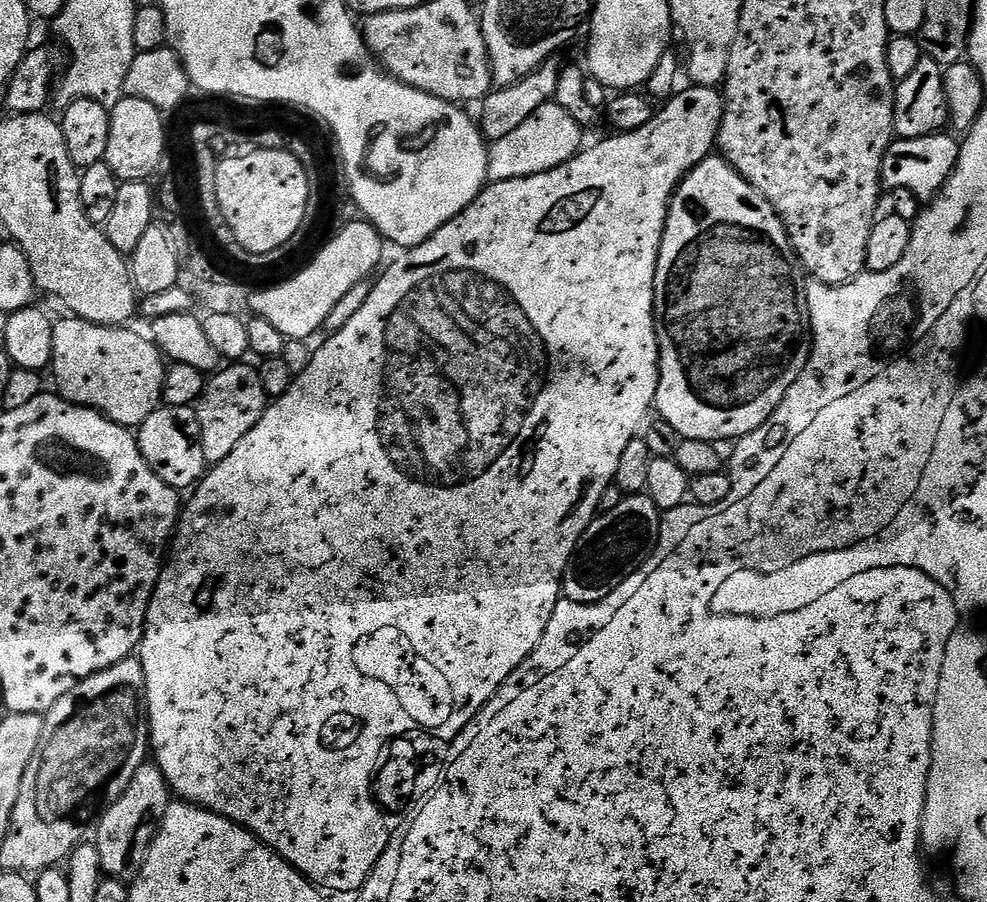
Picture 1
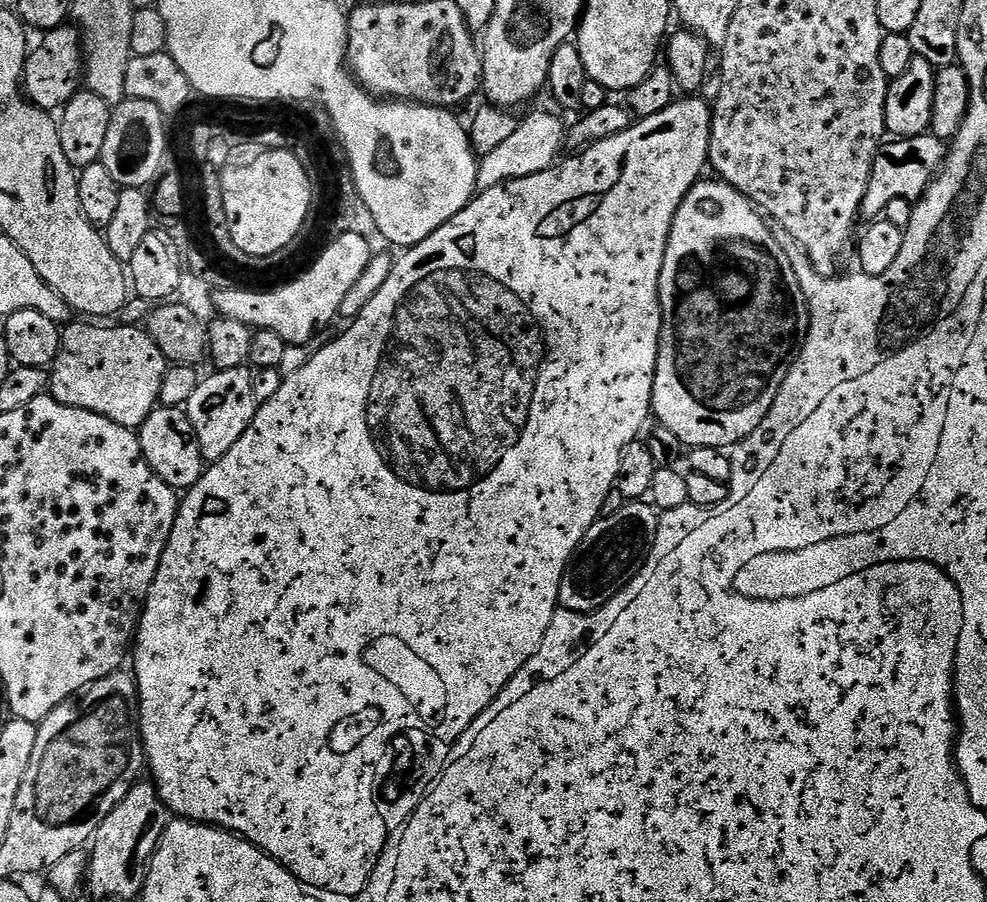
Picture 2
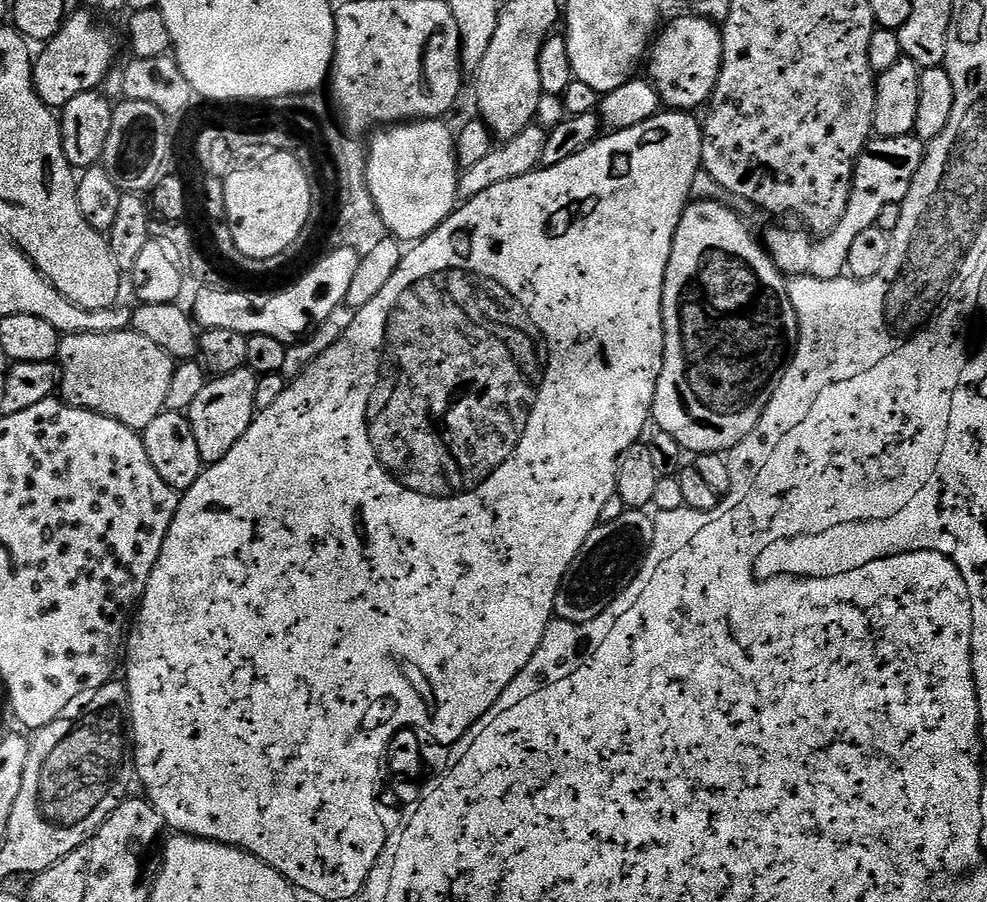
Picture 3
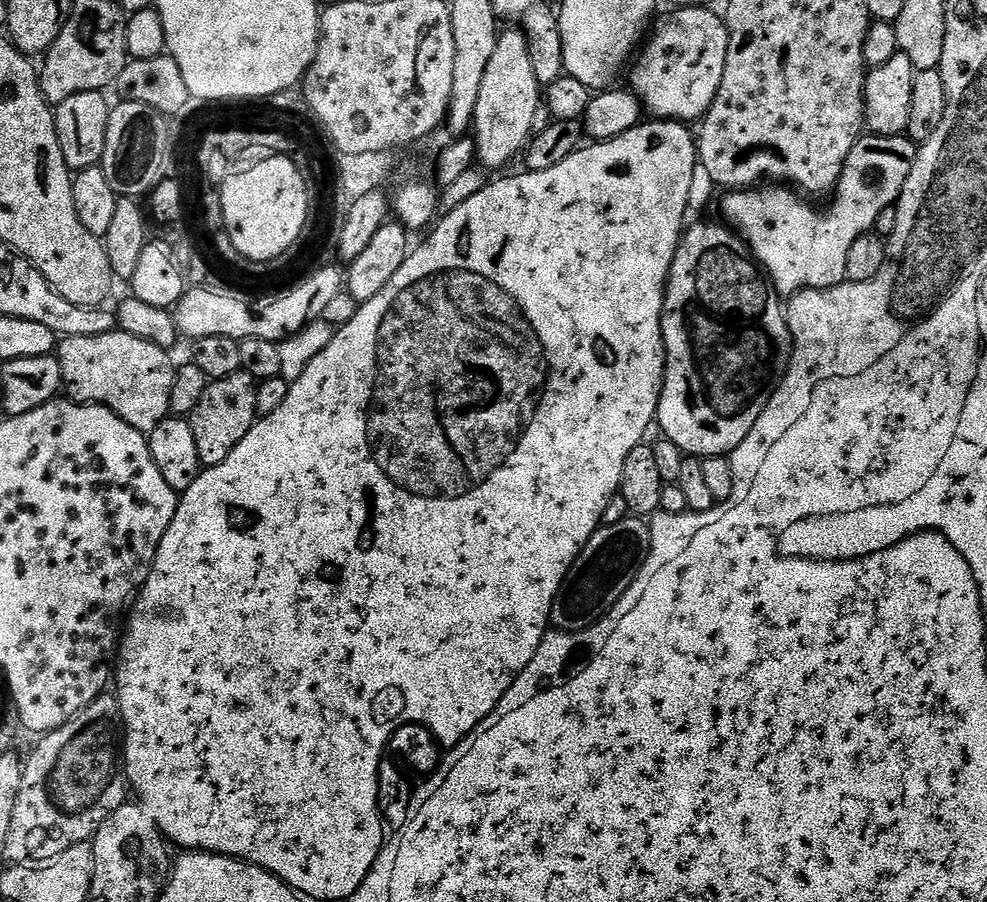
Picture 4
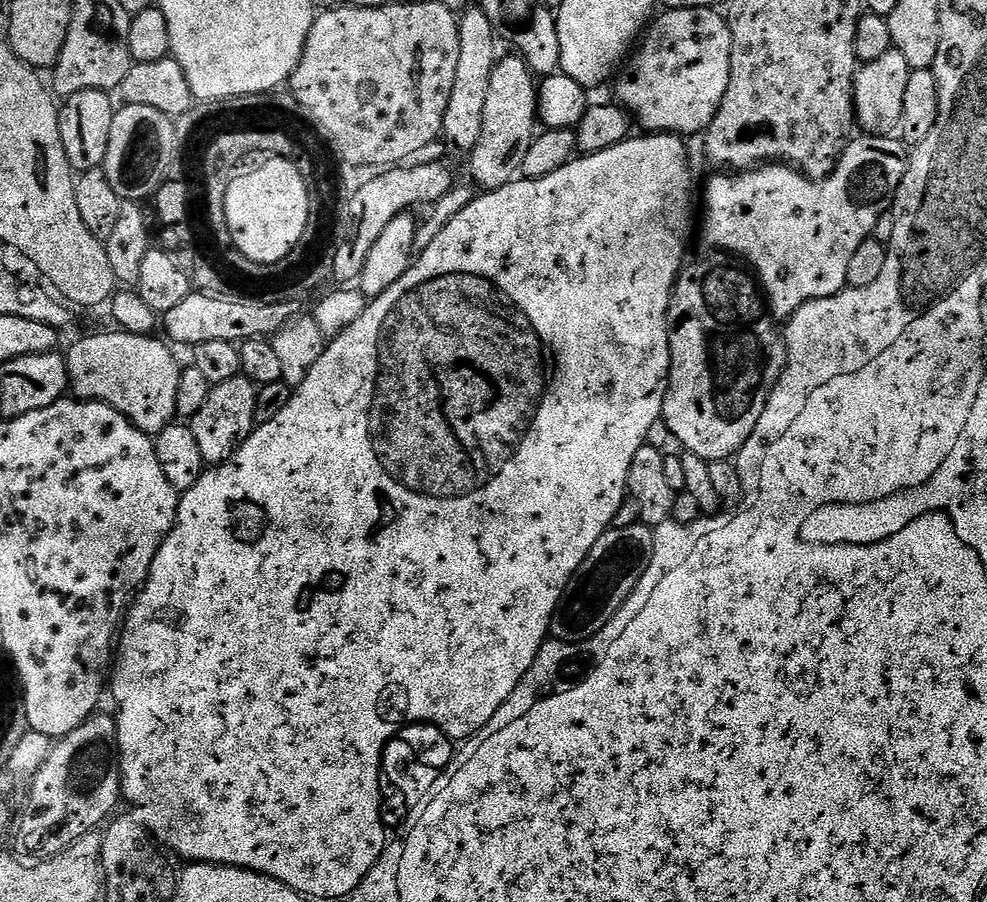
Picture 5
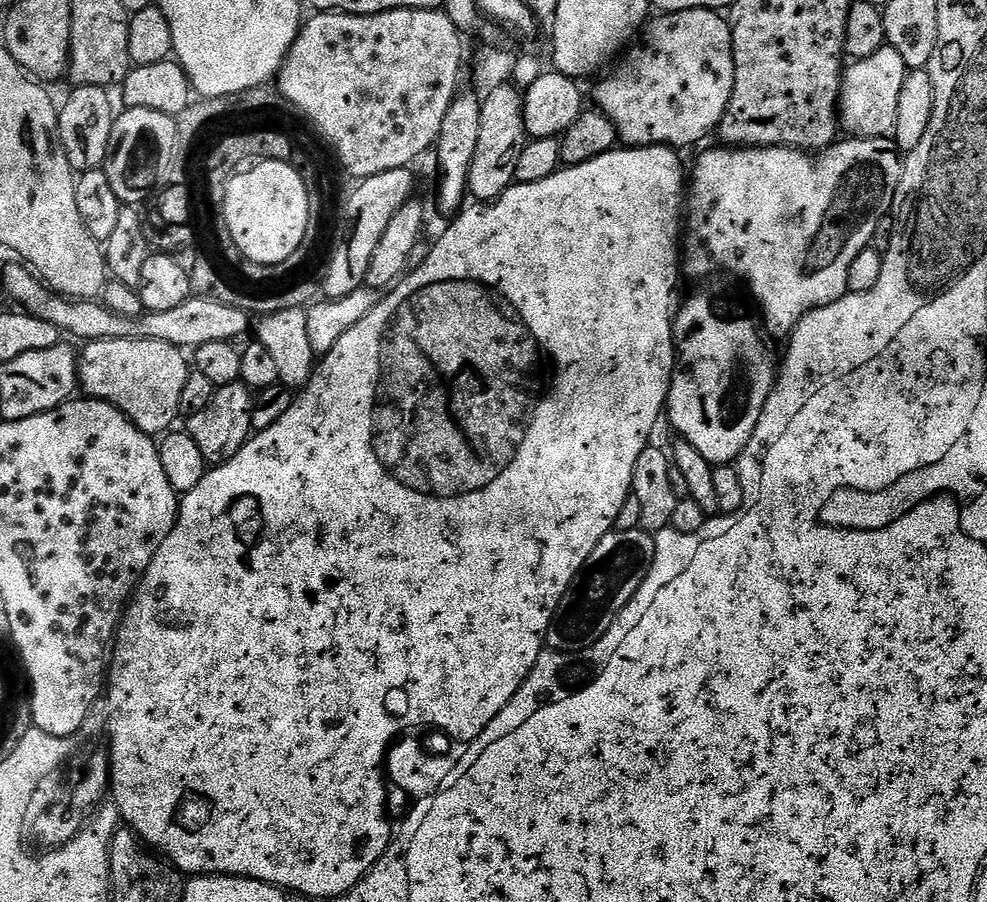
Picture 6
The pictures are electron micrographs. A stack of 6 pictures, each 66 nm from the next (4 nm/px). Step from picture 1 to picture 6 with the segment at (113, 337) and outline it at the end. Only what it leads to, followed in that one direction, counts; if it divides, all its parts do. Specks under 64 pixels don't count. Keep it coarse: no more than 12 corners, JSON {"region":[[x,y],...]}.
{"region":[[94,340],[79,387],[150,437],[180,416],[190,371],[166,342]]}

